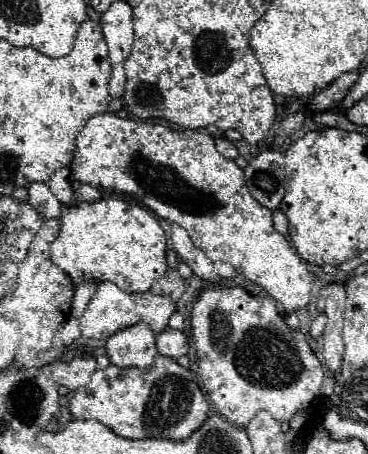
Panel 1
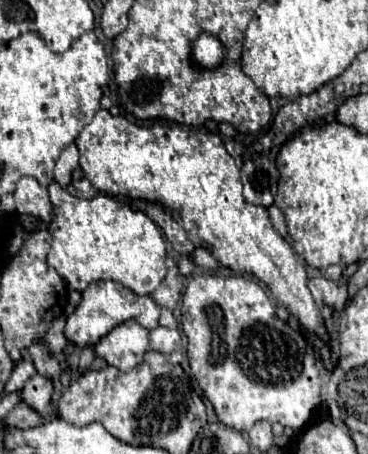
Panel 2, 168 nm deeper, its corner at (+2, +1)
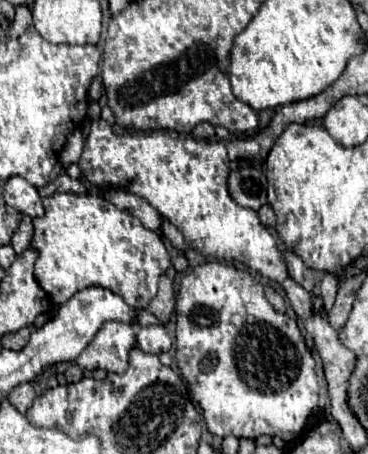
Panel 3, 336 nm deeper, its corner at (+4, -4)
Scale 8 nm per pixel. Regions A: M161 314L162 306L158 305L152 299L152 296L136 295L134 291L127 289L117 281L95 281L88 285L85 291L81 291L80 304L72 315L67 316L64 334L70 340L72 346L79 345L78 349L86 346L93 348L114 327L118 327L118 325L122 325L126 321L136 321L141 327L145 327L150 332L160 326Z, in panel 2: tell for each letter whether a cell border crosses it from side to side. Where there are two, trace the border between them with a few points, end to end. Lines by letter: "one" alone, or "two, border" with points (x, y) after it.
A: one

